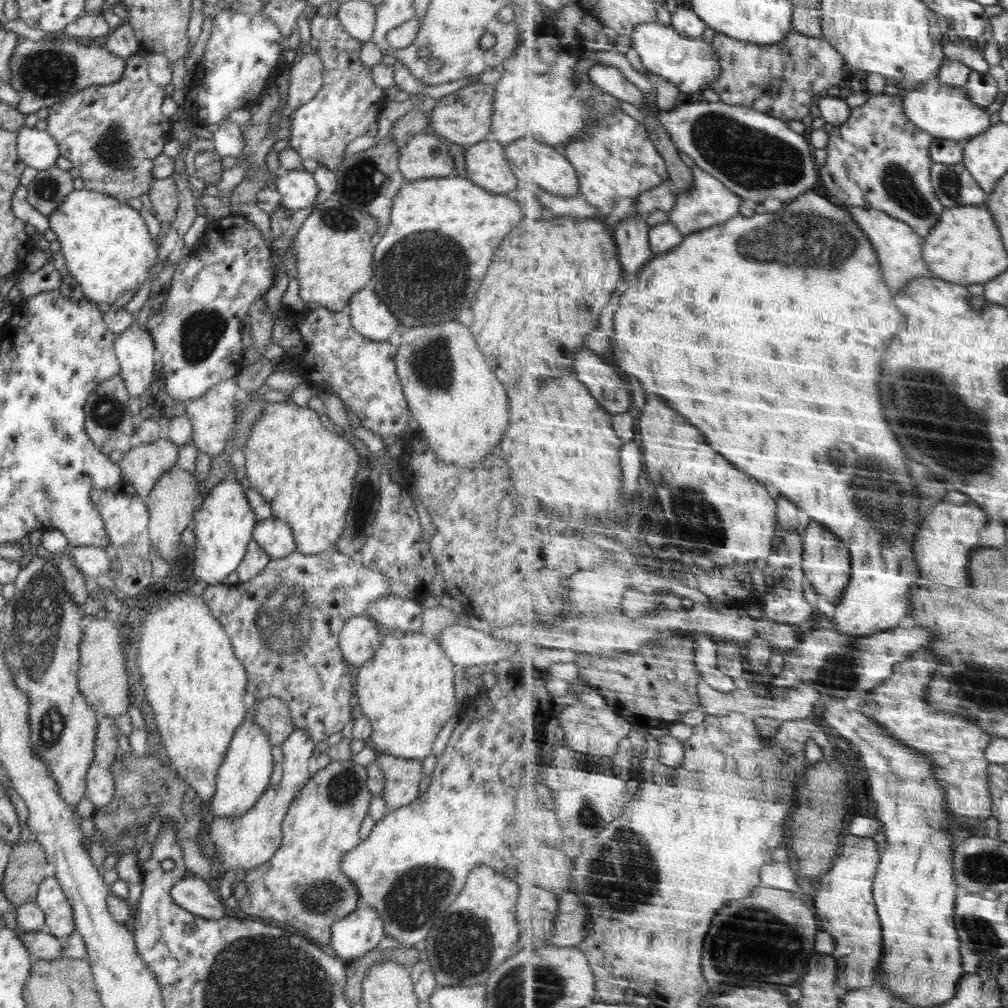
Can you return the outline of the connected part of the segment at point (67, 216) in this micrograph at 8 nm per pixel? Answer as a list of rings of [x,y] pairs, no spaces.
[[[86,188],[74,189],[48,218],[49,228],[60,242],[67,272],[80,285],[83,296],[96,303],[113,304],[128,290],[136,294],[158,260],[159,251],[144,219],[127,201]]]

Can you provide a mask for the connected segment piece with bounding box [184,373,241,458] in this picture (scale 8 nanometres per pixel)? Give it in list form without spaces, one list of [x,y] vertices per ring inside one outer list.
[[[238,373],[230,380],[223,380],[215,384],[209,391],[206,391],[204,396],[184,403],[184,414],[192,424],[193,443],[198,451],[206,452],[211,458],[218,456],[225,449],[235,428],[235,400],[241,394],[237,385],[237,376]]]

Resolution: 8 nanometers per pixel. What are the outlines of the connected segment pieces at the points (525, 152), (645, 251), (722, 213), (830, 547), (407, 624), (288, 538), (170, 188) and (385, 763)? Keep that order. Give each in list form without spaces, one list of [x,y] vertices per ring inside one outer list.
[[[518,140],[503,147],[511,171],[521,184],[538,185],[560,196],[576,196],[581,192],[581,177],[576,165],[563,151],[538,140]]]
[[[644,214],[631,216],[617,224],[615,235],[622,264],[628,272],[638,274],[656,256],[651,247],[650,233],[651,226]]]
[[[695,165],[693,171],[695,174],[695,187],[691,191],[679,193],[676,208],[666,216],[686,236],[726,224],[732,218],[741,215],[740,210],[742,210],[742,204],[744,204],[743,198],[740,198],[736,192],[730,190],[721,180],[706,172],[702,167]]]
[[[810,522],[804,532],[805,558],[804,569],[807,578],[814,584],[816,591],[827,597],[830,602],[840,604],[853,580],[853,553],[845,543],[827,524]]]
[[[386,596],[370,603],[365,610],[370,619],[387,626],[389,630],[421,632],[424,606],[421,603],[396,596]]]
[[[274,516],[256,521],[252,529],[252,538],[271,559],[286,558],[292,552],[296,552],[290,525]]]
[[[173,176],[158,178],[152,182],[149,198],[152,202],[152,209],[156,211],[156,219],[160,223],[171,224],[178,211],[178,189]]]
[[[377,754],[376,758],[384,775],[382,798],[387,808],[393,810],[410,804],[418,796],[418,785],[422,780],[422,760],[398,758],[390,754]]]

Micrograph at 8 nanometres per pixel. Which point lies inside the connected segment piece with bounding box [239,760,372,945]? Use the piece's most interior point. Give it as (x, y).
(303, 885)

